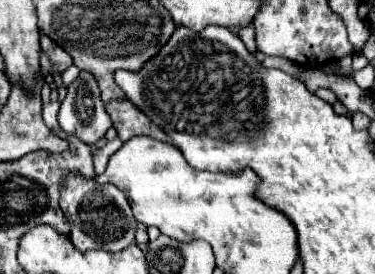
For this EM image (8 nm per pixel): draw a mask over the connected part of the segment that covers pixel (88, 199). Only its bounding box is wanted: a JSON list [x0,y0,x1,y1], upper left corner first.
[60,173,136,251]

